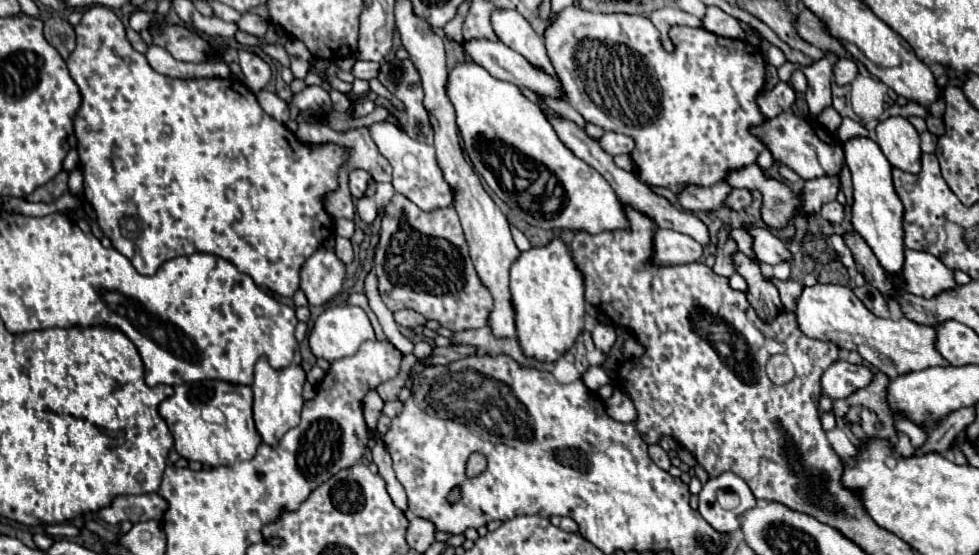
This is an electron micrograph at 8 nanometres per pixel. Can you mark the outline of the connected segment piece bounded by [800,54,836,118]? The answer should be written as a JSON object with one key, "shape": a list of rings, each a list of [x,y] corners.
{"shape":[[[828,54],[826,58],[814,62],[812,66],[800,68],[808,78],[806,102],[808,102],[812,118],[818,118],[824,108],[832,106],[830,84],[832,84],[832,64],[834,64],[834,60],[836,60],[834,54]]]}

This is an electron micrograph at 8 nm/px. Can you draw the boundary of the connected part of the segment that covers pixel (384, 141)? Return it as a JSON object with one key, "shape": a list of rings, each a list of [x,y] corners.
{"shape":[[[378,122],[370,126],[372,138],[380,152],[390,160],[394,168],[394,180],[392,186],[398,194],[412,200],[416,206],[420,206],[424,212],[432,212],[438,208],[452,208],[454,206],[454,190],[444,180],[444,174],[440,174],[440,166],[436,166],[436,150],[428,144],[422,144],[418,140],[412,140],[406,132],[396,128],[390,122]]]}

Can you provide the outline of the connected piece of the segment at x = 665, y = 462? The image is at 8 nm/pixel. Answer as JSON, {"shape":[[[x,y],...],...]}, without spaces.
{"shape":[[[652,444],[652,446],[648,448],[648,454],[650,454],[652,462],[654,462],[658,468],[662,468],[662,470],[668,470],[668,468],[670,468],[670,458],[668,458],[668,454],[666,454],[658,444]]]}

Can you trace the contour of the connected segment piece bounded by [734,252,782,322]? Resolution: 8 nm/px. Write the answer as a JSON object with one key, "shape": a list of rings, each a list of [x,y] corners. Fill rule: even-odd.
{"shape":[[[738,252],[734,256],[734,262],[738,264],[738,274],[746,278],[748,282],[748,300],[754,306],[756,314],[764,320],[770,322],[776,318],[778,312],[782,312],[782,304],[780,304],[780,296],[778,296],[778,288],[766,280],[760,272],[760,266],[756,262],[752,262],[748,256],[744,256],[742,252]]]}

